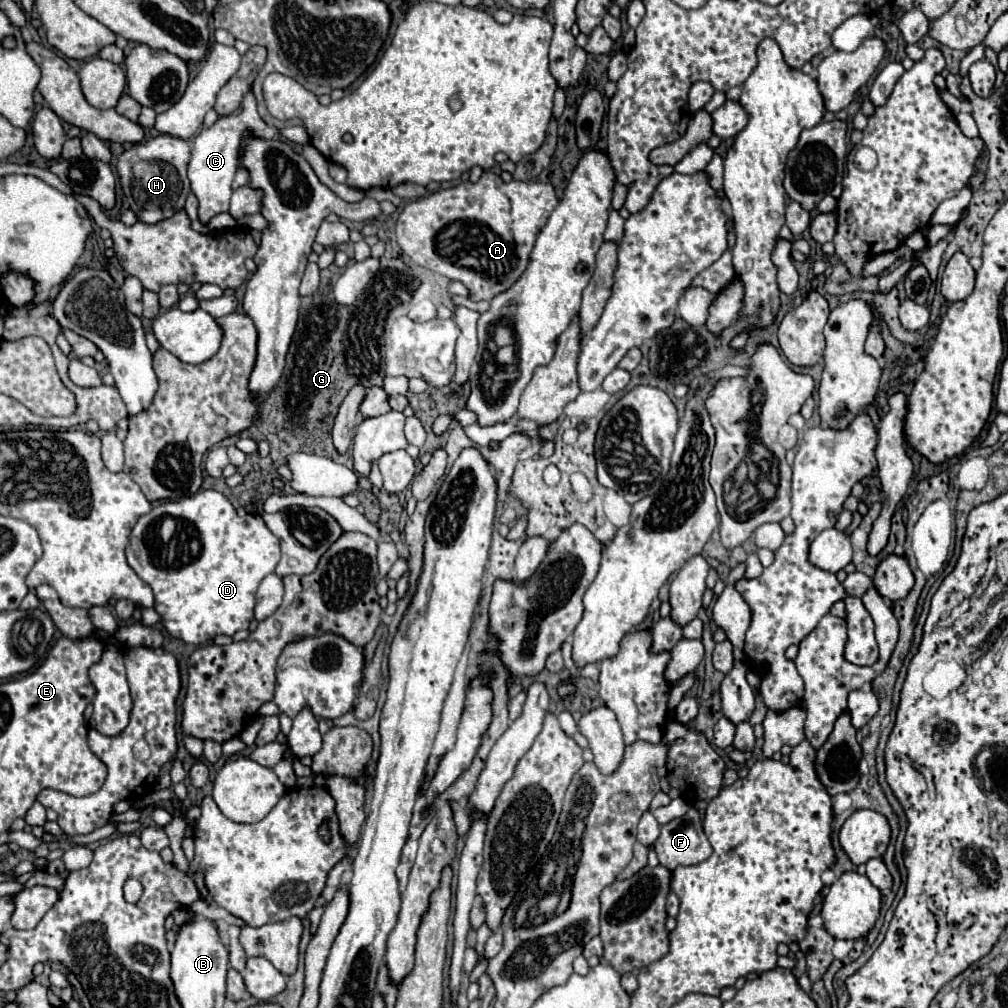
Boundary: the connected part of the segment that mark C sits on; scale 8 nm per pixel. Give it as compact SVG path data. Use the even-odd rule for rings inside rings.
M252 91L244 97L242 111L220 117L212 127L202 127L202 131L192 141L192 159L188 165L188 179L192 183L194 195L200 201L198 213L200 213L202 223L206 223L210 217L214 217L222 211L228 211L228 203L230 203L230 195L232 195L232 181L240 167L240 141L242 141L244 133L250 133L252 137L258 137L258 139L274 139L278 135L276 127L268 127L260 119Z

